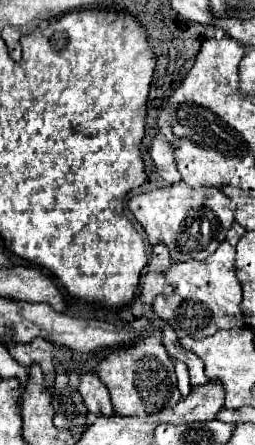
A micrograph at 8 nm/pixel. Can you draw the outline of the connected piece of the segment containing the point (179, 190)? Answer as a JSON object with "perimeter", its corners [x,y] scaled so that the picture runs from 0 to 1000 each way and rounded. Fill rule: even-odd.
{"perimeter":[[[718,407],[522,438],[498,465],[569,515],[584,546],[647,546],[671,560],[678,587],[812,582],[922,501],[922,456],[882,434],[835,420],[757,425]]]}

